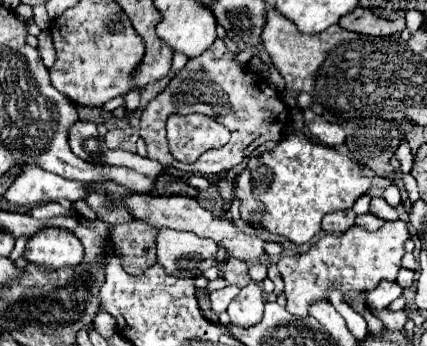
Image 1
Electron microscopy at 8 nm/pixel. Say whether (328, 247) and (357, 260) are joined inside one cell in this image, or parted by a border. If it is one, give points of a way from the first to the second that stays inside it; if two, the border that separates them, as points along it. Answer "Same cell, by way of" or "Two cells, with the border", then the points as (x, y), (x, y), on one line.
Same cell, by way of (344, 251)

